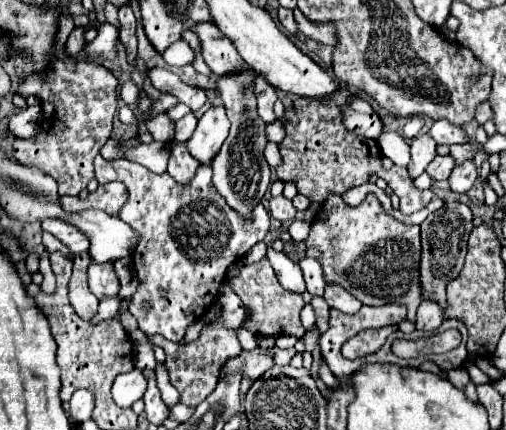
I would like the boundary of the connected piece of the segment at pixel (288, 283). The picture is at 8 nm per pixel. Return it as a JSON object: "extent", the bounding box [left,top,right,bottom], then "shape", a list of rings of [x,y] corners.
{"extent":[267,247,305,293],"shape":[[[271,247],[267,249],[267,259],[271,261],[271,265],[273,265],[273,269],[285,289],[295,291],[295,293],[303,293],[305,281],[303,281],[303,271],[301,271],[299,263],[295,263],[285,253],[279,253]]]}

